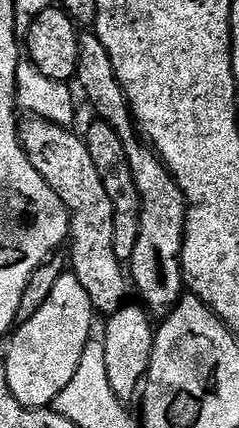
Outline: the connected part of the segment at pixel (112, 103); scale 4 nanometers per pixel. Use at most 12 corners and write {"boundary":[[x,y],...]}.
{"boundary":[[96,33],[76,85],[127,152],[141,197],[131,286],[150,315],[181,301],[185,193],[143,140]]}

